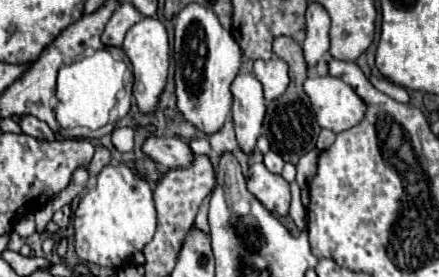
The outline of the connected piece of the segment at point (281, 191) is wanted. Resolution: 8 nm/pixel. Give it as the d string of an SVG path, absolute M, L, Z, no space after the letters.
M262 163L250 167L248 191L272 213L286 215L290 207L290 185L282 179L282 175L274 175L266 171Z

